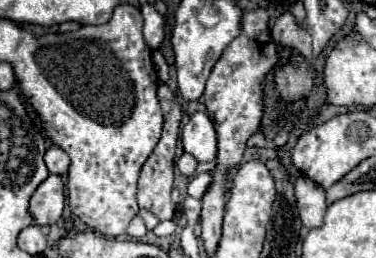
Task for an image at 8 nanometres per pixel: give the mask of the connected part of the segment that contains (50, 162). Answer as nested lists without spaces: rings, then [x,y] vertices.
[[[49,147],[47,149],[47,155],[45,155],[45,165],[49,169],[49,173],[53,175],[63,175],[69,171],[69,165],[71,165],[71,159],[67,157],[67,153],[59,147]]]

